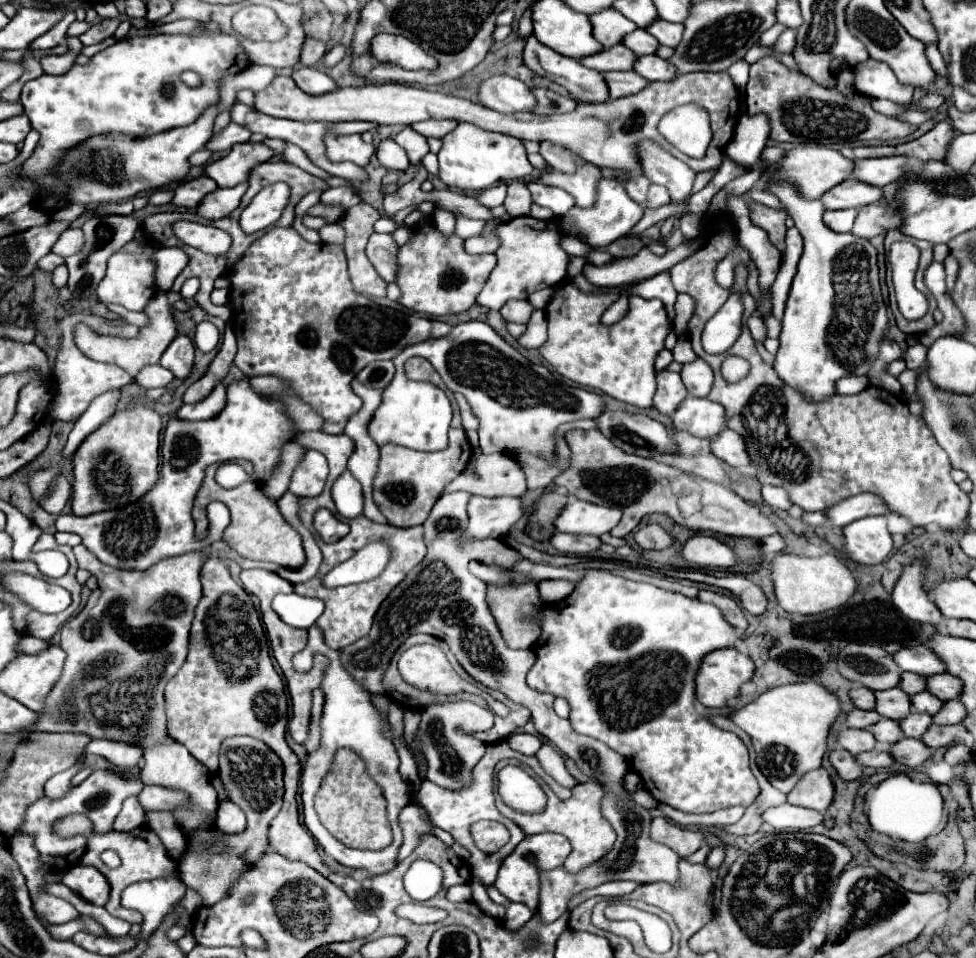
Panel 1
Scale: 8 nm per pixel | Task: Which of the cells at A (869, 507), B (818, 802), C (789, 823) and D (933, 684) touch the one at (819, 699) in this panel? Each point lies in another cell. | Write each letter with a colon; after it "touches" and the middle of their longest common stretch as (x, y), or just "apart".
A: apart
B: touches (797, 781)
C: touches (770, 807)
D: apart

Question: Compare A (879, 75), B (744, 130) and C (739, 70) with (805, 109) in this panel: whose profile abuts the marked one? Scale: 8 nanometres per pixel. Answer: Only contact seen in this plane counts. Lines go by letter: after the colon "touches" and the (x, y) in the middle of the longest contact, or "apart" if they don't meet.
A: touches (864, 95)
B: touches (765, 116)
C: touches (747, 79)

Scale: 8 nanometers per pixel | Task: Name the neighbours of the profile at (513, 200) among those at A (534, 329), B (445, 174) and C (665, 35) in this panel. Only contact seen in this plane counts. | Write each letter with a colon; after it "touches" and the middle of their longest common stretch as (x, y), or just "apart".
A: apart
B: touches (517, 180)
C: apart

